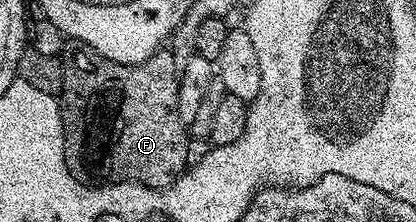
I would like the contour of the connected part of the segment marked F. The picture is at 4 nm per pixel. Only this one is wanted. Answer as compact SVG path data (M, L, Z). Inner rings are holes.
M73 40L67 41L63 45L60 55L62 64L62 93L60 95L60 105L62 107L62 123L64 124L64 152L66 153L66 166L71 174L77 178L89 180L94 184L105 184L107 182L139 182L145 186L151 186L157 190L165 190L171 186L180 175L187 173L188 146L191 135L188 128L180 120L178 111L178 76L180 68L176 64L174 54L169 48L156 51L148 60L133 66L132 64L116 64L116 60L108 60L103 54L97 54L91 46L85 46L83 42Z

